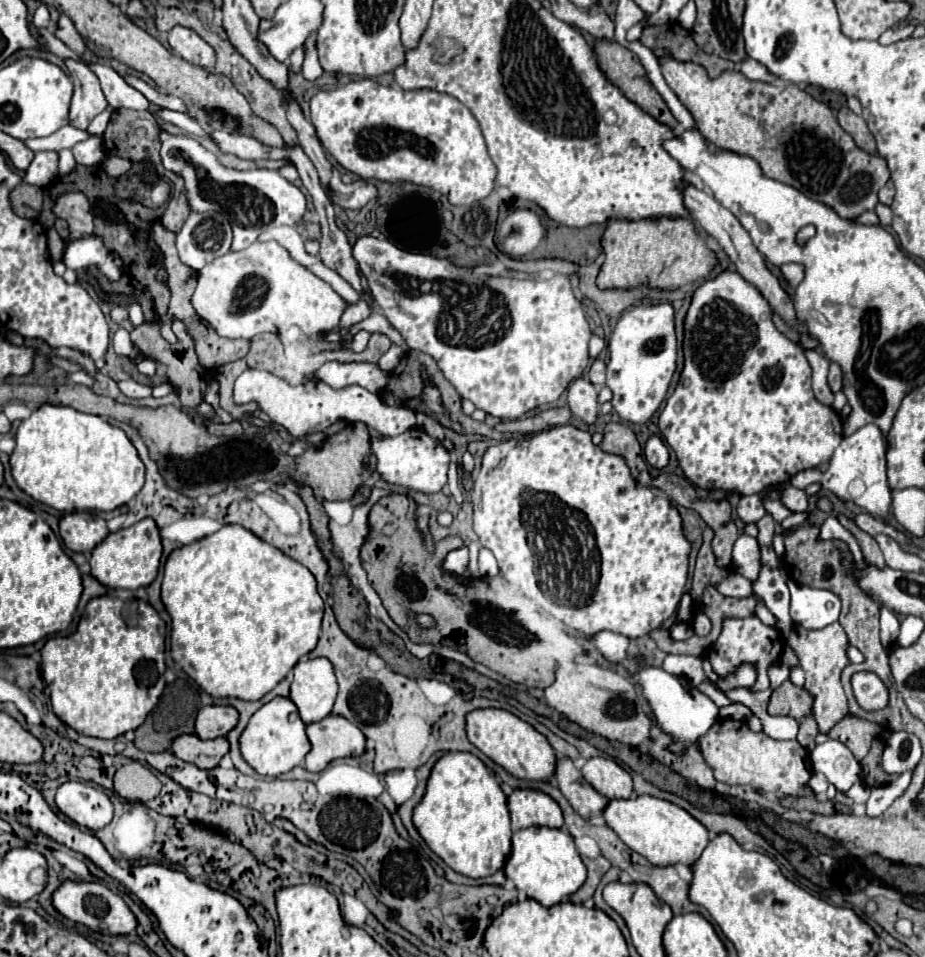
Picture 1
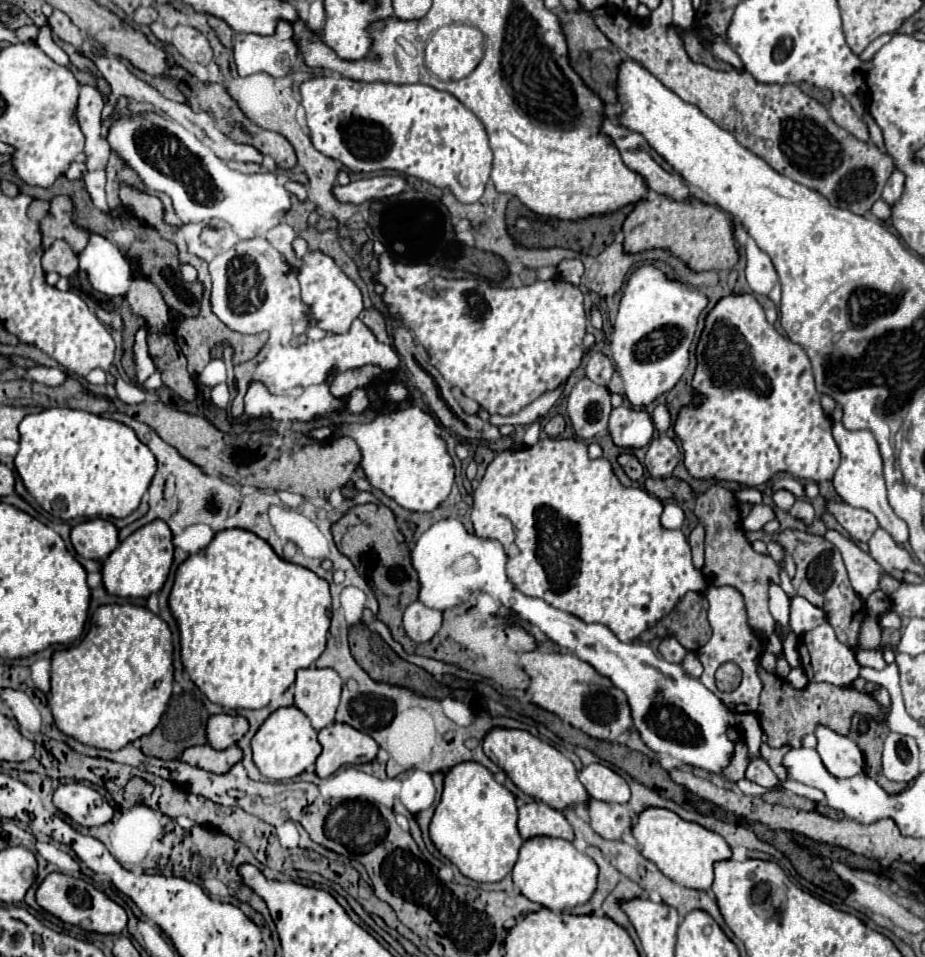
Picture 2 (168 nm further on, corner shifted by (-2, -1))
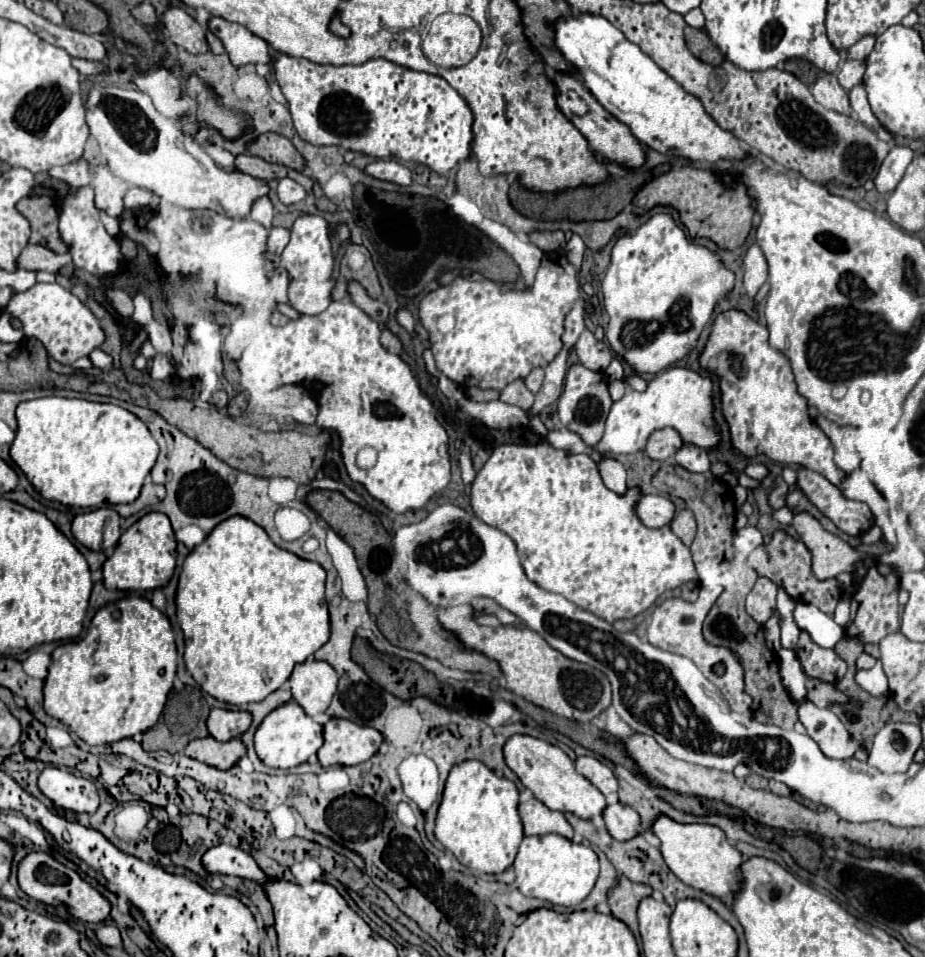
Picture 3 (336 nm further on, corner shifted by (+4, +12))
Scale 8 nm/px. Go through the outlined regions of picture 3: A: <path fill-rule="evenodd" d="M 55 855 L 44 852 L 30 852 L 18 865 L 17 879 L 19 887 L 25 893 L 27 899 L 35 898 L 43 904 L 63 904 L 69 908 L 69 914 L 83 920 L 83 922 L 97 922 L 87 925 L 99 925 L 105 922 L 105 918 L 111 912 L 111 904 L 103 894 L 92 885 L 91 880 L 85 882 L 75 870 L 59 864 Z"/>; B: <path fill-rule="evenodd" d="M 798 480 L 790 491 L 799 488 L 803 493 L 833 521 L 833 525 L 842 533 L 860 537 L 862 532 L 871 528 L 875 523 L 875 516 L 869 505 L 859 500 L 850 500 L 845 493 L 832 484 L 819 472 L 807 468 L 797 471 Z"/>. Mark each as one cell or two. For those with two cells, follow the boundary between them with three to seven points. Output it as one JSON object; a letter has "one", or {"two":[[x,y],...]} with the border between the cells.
{"A":"one","B":"one"}

